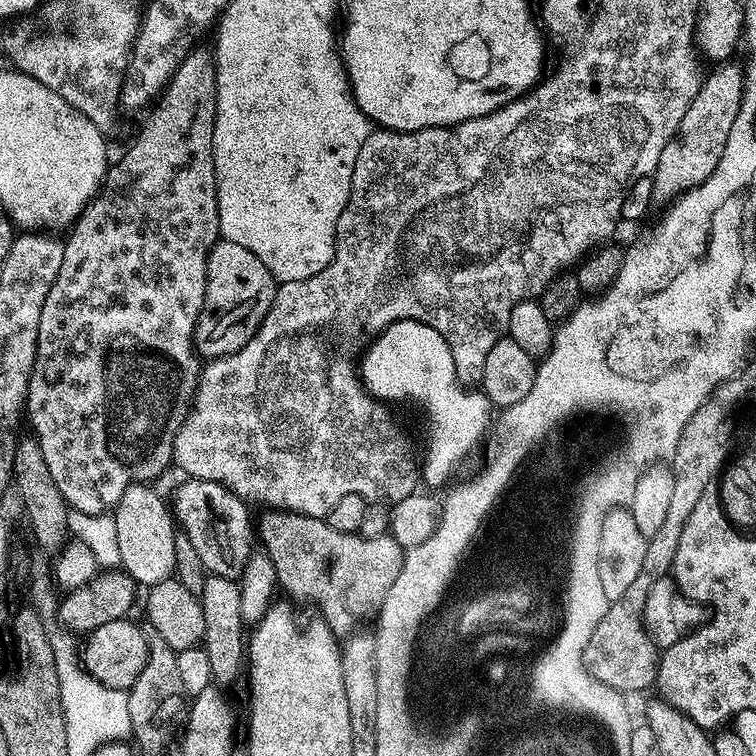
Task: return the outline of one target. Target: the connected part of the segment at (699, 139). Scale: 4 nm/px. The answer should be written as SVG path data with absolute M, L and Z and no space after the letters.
M726 62L715 68L718 69L710 76L701 79L698 94L694 94L686 114L682 114L682 122L678 122L678 130L670 142L666 142L658 158L658 166L651 175L653 205L671 205L691 188L706 182L718 162L722 162L722 150L726 150L730 130L734 130L734 118L738 118L740 99L744 96L744 73L736 62Z

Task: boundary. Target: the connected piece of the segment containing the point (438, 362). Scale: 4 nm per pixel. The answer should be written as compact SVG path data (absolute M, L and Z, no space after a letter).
M399 320L380 333L368 346L360 364L360 372L365 387L375 399L381 402L392 400L413 400L420 408L428 411L428 420L432 423L432 437L428 440L428 457L422 460L422 480L427 484L442 484L453 470L458 460L484 436L488 428L490 405L483 391L467 390L456 375L454 358L448 344L434 330L417 320Z

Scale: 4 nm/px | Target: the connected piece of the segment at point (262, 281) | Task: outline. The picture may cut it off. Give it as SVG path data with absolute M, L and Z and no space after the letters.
M223 238L217 240L215 246L208 251L208 261L206 262L204 308L196 320L194 337L194 347L197 353L201 357L208 356L204 358L209 361L214 361L220 359L221 356L229 356L242 350L242 346L246 346L246 342L250 342L250 338L254 338L258 326L266 318L276 297L277 287L278 281L272 277L270 270L266 270L266 266L262 266L262 262L258 262L258 258L254 258L254 254L250 254L250 250L245 250L243 246L238 246Z

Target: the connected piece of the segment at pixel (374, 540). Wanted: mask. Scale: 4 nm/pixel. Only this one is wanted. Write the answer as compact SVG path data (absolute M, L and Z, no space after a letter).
M270 510L264 515L258 538L264 542L263 551L270 558L276 571L276 583L283 591L285 588L294 599L313 604L320 611L319 619L340 638L355 633L363 620L371 621L379 613L382 602L386 602L386 594L390 594L390 586L394 586L394 578L398 578L404 565L405 549L395 538L390 534L364 537L359 532L339 532L328 525L327 519L297 512Z

